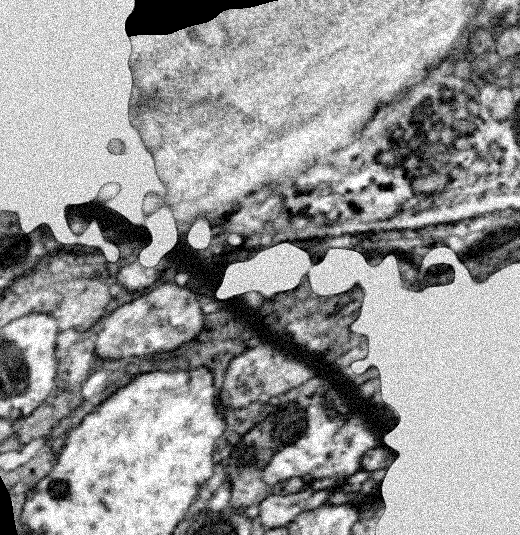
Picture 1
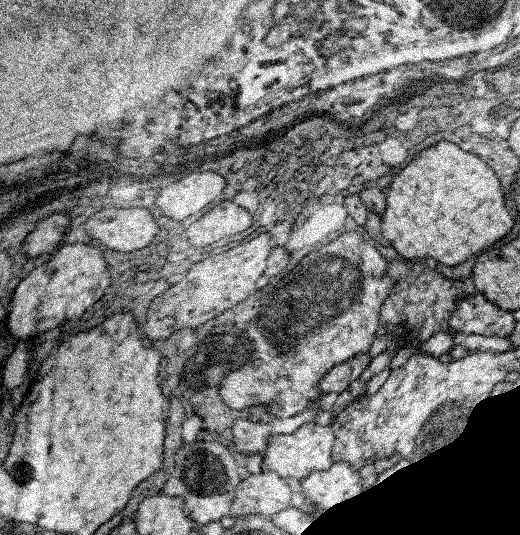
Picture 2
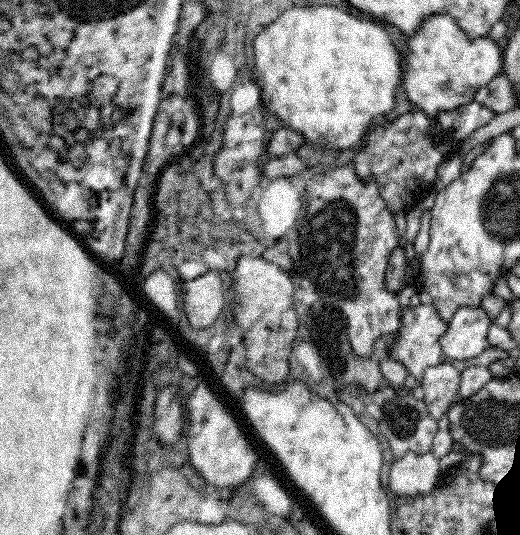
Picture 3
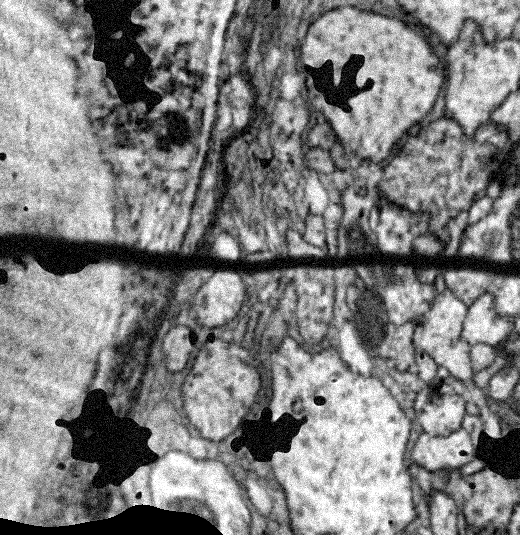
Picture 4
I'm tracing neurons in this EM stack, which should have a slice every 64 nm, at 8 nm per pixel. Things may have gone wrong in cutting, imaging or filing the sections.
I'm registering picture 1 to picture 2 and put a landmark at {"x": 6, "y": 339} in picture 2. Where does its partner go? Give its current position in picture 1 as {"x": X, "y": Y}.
{"x": 91, "y": 354}

